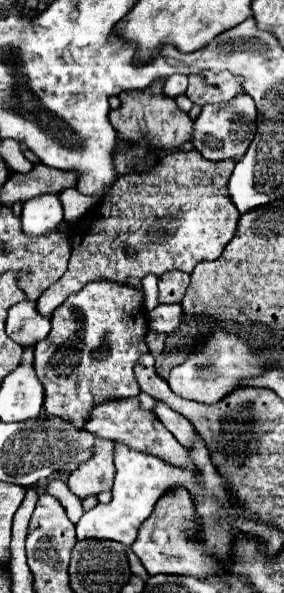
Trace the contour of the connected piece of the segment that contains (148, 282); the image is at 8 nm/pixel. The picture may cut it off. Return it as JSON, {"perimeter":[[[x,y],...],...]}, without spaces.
{"perimeter":[[[145,276],[143,278],[143,296],[145,296],[145,308],[153,310],[159,306],[159,292],[157,292],[157,276]]]}

